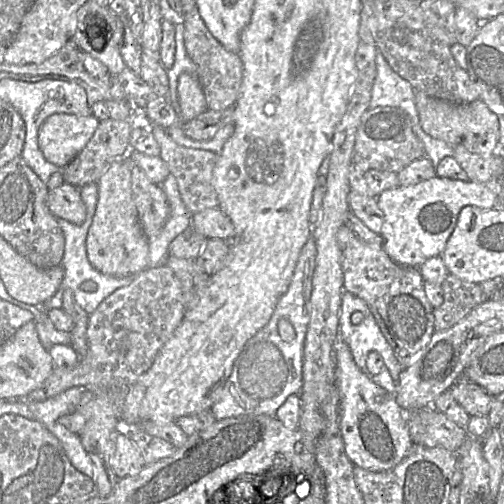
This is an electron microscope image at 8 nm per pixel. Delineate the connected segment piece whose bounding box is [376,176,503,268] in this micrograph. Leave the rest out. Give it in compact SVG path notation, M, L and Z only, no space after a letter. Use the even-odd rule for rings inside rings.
M436 176L415 185L383 191L376 199L384 216L379 233L384 251L395 263L413 268L419 268L429 258L441 256L463 207L491 209L501 205L502 179L479 183Z

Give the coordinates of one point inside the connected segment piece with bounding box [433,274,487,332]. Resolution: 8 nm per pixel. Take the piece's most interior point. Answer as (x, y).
(460, 297)

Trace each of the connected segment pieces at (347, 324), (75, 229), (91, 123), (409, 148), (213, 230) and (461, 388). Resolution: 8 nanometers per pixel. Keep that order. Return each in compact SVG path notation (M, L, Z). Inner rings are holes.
M344 291L342 294L339 316L339 339L349 346L353 359L361 370L365 371L368 354L371 351L375 351L383 358L385 367L390 372L392 378L395 381L398 380L403 368L398 362L391 345L379 328L368 304L361 298L347 291Z
M89 183L79 188L80 196L86 207L86 219L80 224L73 224L63 218L56 218L65 239L64 254L60 265L64 269L64 278L60 289L71 289L77 304L90 315L99 304L115 290L126 287L132 283L136 275L115 277L102 274L89 262L86 250L86 237L95 213L98 201L97 183Z
M52 114L39 128L39 148L47 161L64 167L84 149L99 123L93 115Z
M386 106L369 108L364 112L355 136L352 165L363 172L374 169L398 173L423 156L424 146L413 131L410 117L403 110Z
M219 208L206 209L191 216L190 227L207 239L233 240L235 228Z
M462 379L451 390L454 399L470 416L488 416L493 397L482 387Z

